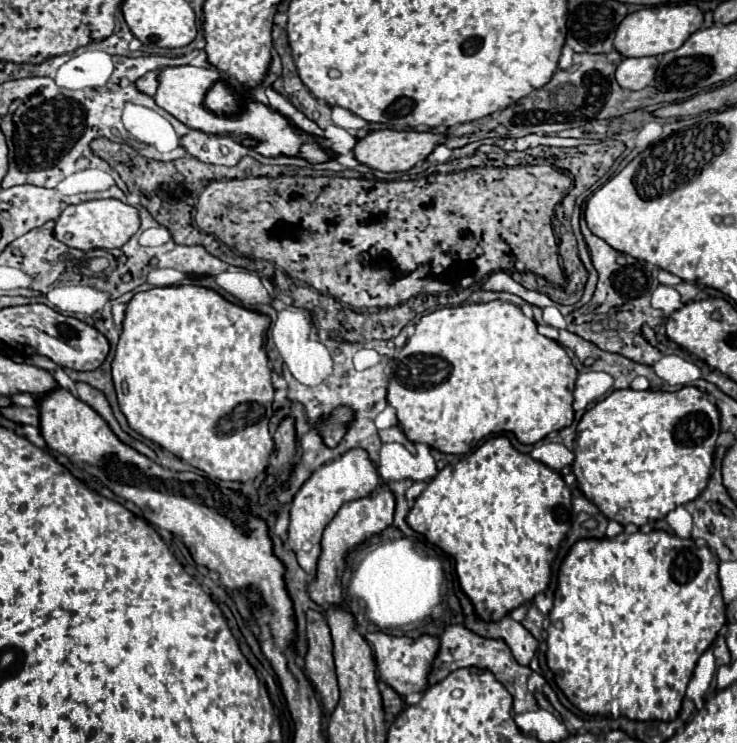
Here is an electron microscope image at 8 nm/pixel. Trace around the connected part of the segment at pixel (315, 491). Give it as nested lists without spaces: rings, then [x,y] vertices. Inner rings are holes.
[[[350,449],[340,459],[330,461],[330,463],[322,465],[320,469],[316,469],[310,475],[310,479],[298,489],[298,493],[294,495],[294,499],[290,503],[288,543],[294,549],[300,567],[306,573],[310,573],[310,577],[314,577],[314,573],[316,573],[316,561],[320,557],[320,539],[322,539],[324,527],[334,519],[334,515],[346,501],[354,501],[354,499],[370,495],[378,487],[378,481],[380,481],[378,471],[376,471],[374,463],[370,461],[370,457],[366,455],[366,451]],[[306,541],[312,543],[312,549],[308,553],[302,551],[302,545]]]

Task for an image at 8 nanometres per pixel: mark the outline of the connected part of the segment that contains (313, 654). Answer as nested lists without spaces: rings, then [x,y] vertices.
[[[310,609],[306,611],[308,619],[308,655],[306,655],[306,673],[320,693],[320,699],[328,713],[334,711],[338,703],[338,683],[334,673],[332,659],[332,639],[330,629],[322,613]]]

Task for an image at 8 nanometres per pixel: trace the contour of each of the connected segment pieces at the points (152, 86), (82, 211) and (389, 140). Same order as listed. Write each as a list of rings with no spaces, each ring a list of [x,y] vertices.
[[[148,71],[148,73],[144,73],[140,79],[134,81],[134,87],[136,87],[140,93],[144,93],[144,95],[154,95],[154,91],[156,91],[156,87],[158,87],[156,75],[158,75],[158,71]]]
[[[96,199],[96,201],[86,201],[86,203],[66,207],[56,221],[54,237],[64,245],[82,251],[116,249],[122,247],[138,231],[138,227],[140,227],[140,219],[136,207],[126,205],[118,199]]]
[[[378,129],[378,131],[370,131],[366,137],[356,139],[354,145],[354,157],[364,163],[370,169],[376,171],[386,171],[386,173],[394,173],[394,171],[408,171],[412,169],[416,163],[424,161],[428,157],[428,153],[432,153],[432,149],[444,141],[444,135],[436,135],[436,133],[418,133],[418,131],[394,131],[394,129]]]

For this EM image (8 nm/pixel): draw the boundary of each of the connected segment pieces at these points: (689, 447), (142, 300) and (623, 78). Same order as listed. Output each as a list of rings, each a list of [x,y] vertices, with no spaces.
[[[692,385],[682,387],[682,389],[674,391],[674,393],[668,393],[668,391],[652,391],[652,389],[646,389],[646,391],[634,391],[634,389],[612,391],[606,399],[598,401],[592,409],[588,409],[588,411],[582,415],[580,423],[578,423],[578,437],[576,437],[576,447],[574,447],[576,459],[574,459],[574,463],[572,463],[572,473],[576,475],[582,493],[584,493],[590,501],[594,501],[594,505],[596,505],[608,519],[618,521],[618,523],[622,523],[622,525],[634,523],[634,525],[642,527],[644,523],[664,519],[674,507],[684,505],[684,503],[696,499],[696,497],[706,489],[718,433],[720,433],[720,413],[718,413],[716,405],[710,403],[708,397],[706,397],[700,389],[696,389],[696,387],[692,387]]]
[[[178,285],[136,293],[126,307],[112,361],[112,379],[128,425],[210,477],[224,481],[248,481],[258,477],[268,467],[270,453],[274,451],[274,441],[268,431],[274,387],[264,351],[268,327],[268,317],[234,305],[212,289]]]
[[[626,57],[616,69],[616,81],[630,91],[644,89],[656,77],[656,69],[656,57]]]

